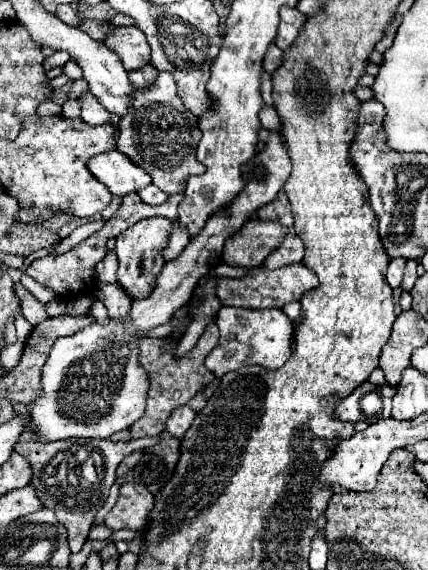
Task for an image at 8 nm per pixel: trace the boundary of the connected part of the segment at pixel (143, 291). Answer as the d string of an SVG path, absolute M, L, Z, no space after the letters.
M151 217L151 219L141 219L137 221L133 227L129 227L127 231L117 235L117 245L115 245L115 253L119 257L119 279L117 283L129 291L129 295L133 299L139 297L147 297L151 293L151 287L155 285L155 277L159 275L161 267L165 265L165 259L161 255L167 237L171 233L171 225L173 221L163 219L163 217Z

